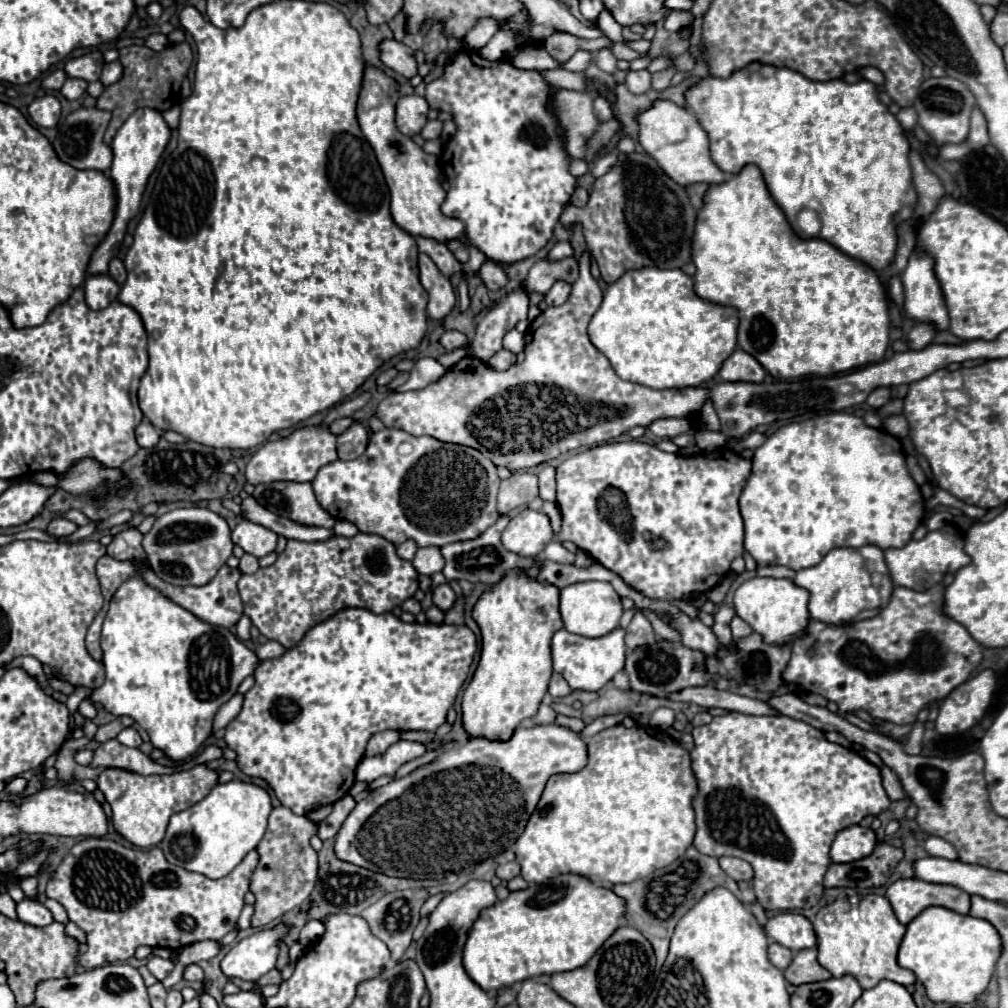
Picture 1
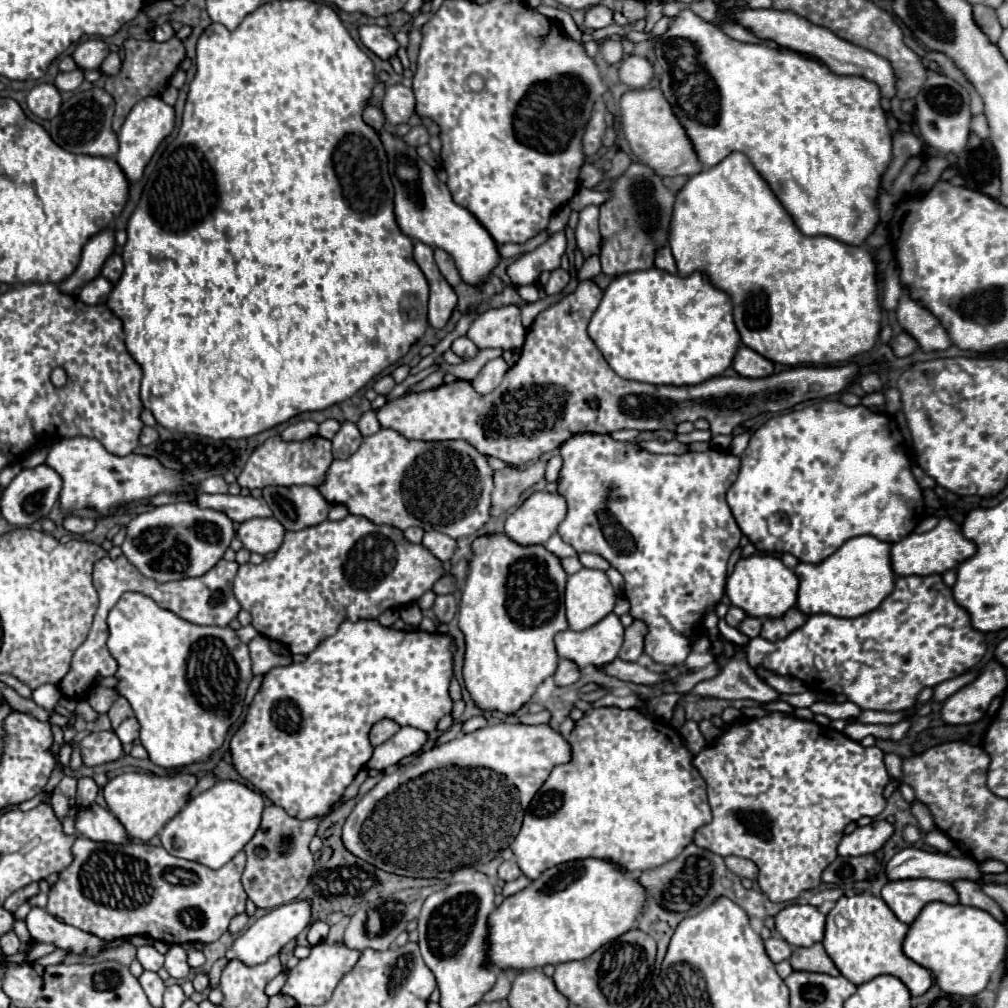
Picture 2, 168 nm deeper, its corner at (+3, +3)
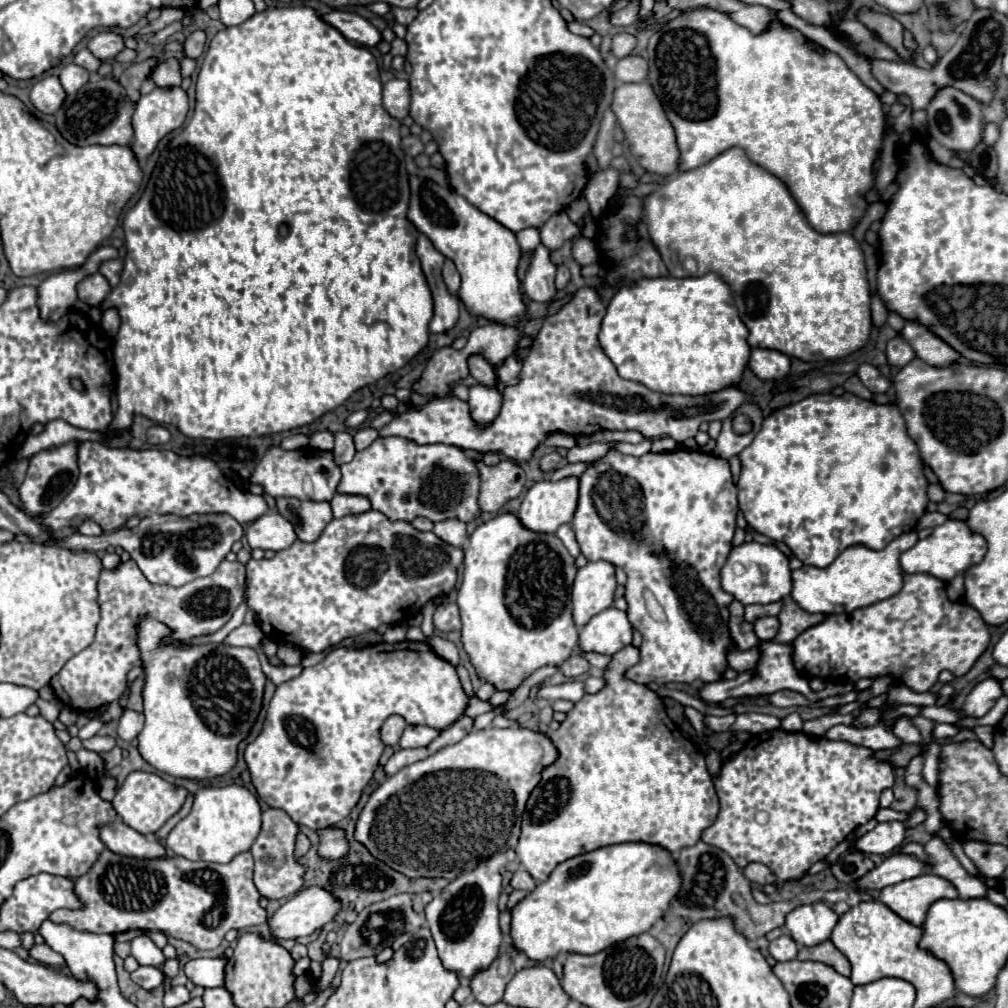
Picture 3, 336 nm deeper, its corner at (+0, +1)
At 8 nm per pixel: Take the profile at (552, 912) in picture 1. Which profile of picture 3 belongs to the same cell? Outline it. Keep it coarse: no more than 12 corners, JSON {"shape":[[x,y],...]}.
{"shape":[[667,850],[561,862],[511,910],[535,962],[647,932],[679,892]]}

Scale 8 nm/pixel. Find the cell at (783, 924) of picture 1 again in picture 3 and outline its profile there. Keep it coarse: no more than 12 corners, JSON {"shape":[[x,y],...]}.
{"shape":[[823,902],[797,906],[785,918],[799,946],[831,936],[839,916]]}

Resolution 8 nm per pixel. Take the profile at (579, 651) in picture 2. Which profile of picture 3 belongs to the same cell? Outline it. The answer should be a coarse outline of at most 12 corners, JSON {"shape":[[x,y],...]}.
{"shape":[[611,606],[579,630],[579,650],[613,656],[631,644],[627,614]]}

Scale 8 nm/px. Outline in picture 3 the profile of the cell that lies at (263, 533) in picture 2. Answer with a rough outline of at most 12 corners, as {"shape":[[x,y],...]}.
{"shape":[[267,512],[247,528],[251,548],[285,550],[295,542],[293,526]]}

